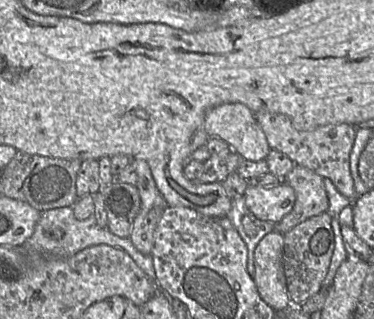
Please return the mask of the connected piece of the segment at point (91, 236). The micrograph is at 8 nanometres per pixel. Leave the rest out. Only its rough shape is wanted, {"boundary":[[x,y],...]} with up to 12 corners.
{"boundary":[[72,206],[41,212],[32,239],[40,255],[68,258],[117,247],[155,281],[152,258]]}

